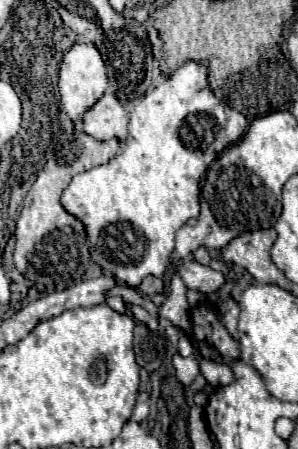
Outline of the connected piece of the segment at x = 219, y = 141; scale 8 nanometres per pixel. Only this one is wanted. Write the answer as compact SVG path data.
M186 61L164 85L146 91L146 95L132 105L128 119L128 137L118 155L104 165L78 173L64 191L62 205L84 223L92 261L106 273L112 273L120 283L138 287L146 275L162 277L168 269L176 231L200 213L200 181L208 165L244 135L248 121L240 111L216 99L208 83L208 69L200 61Z

